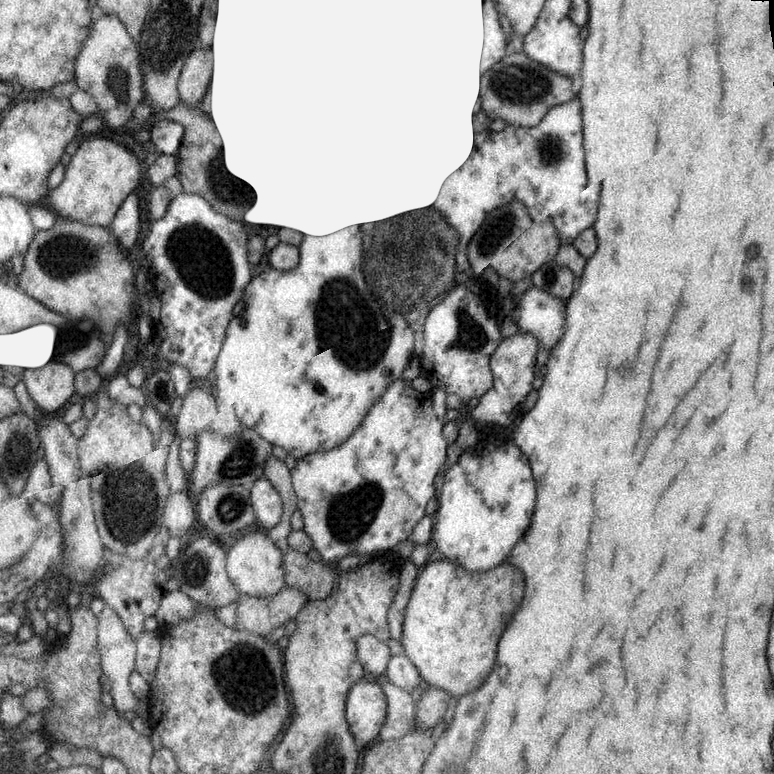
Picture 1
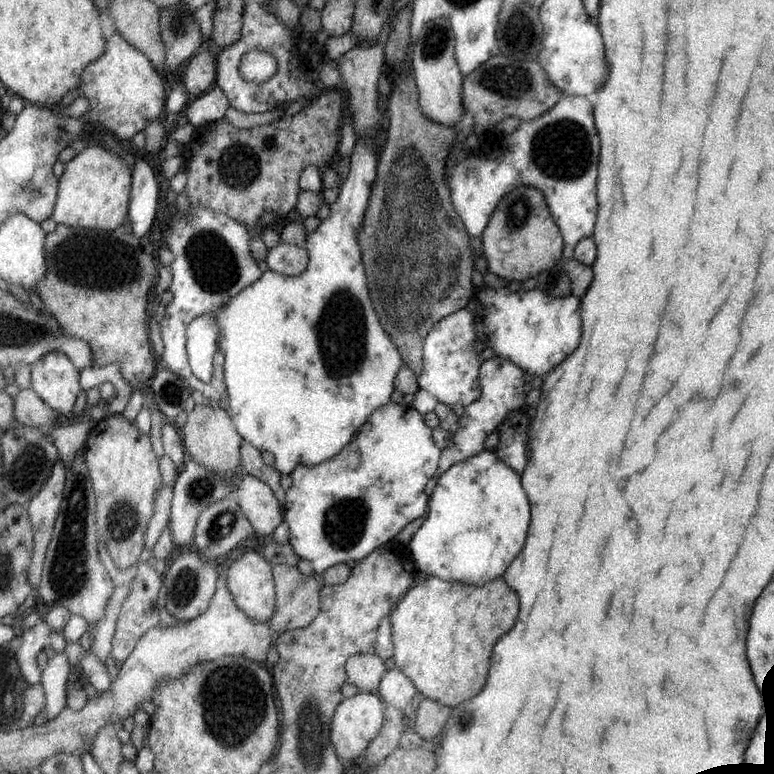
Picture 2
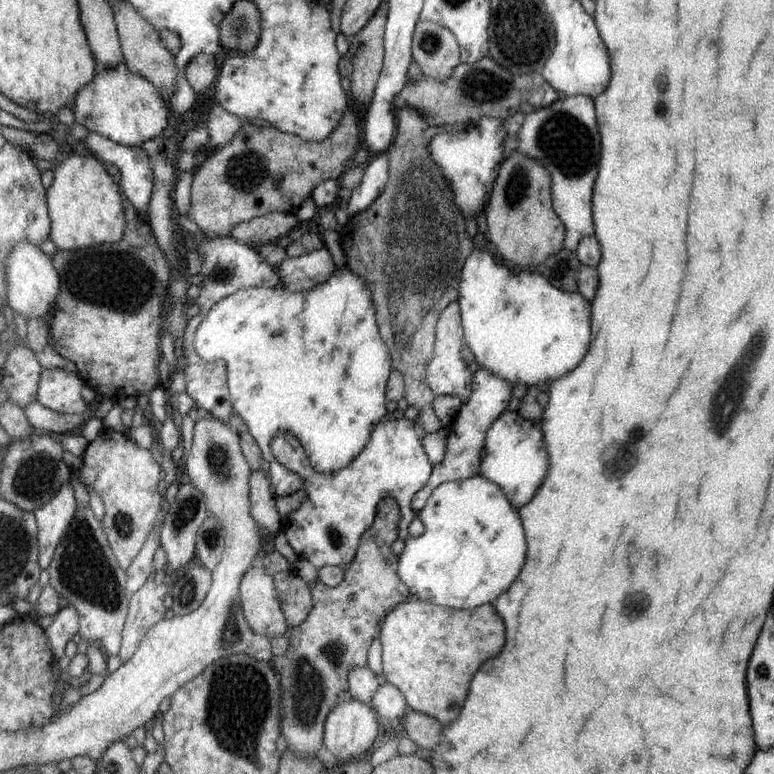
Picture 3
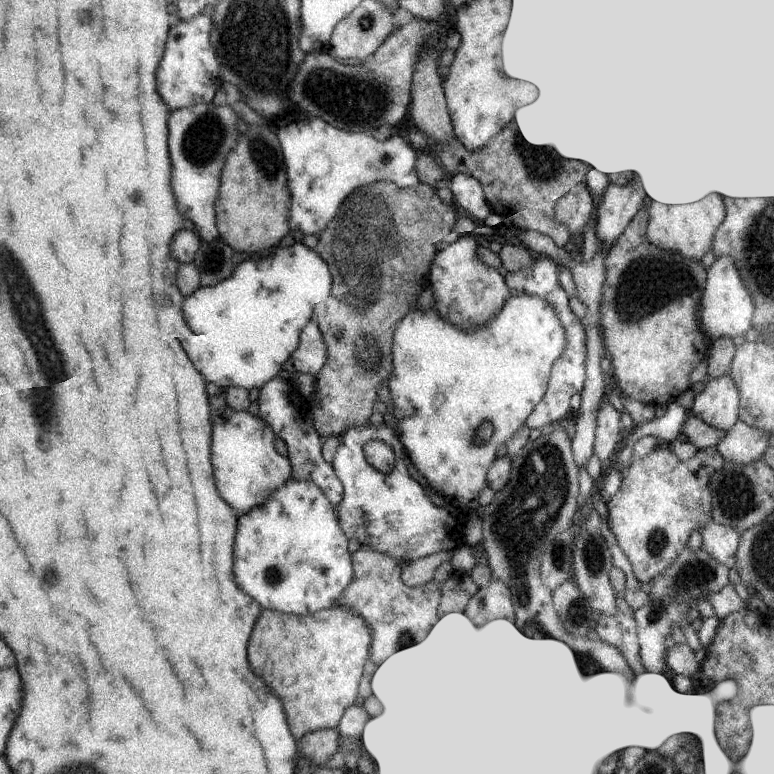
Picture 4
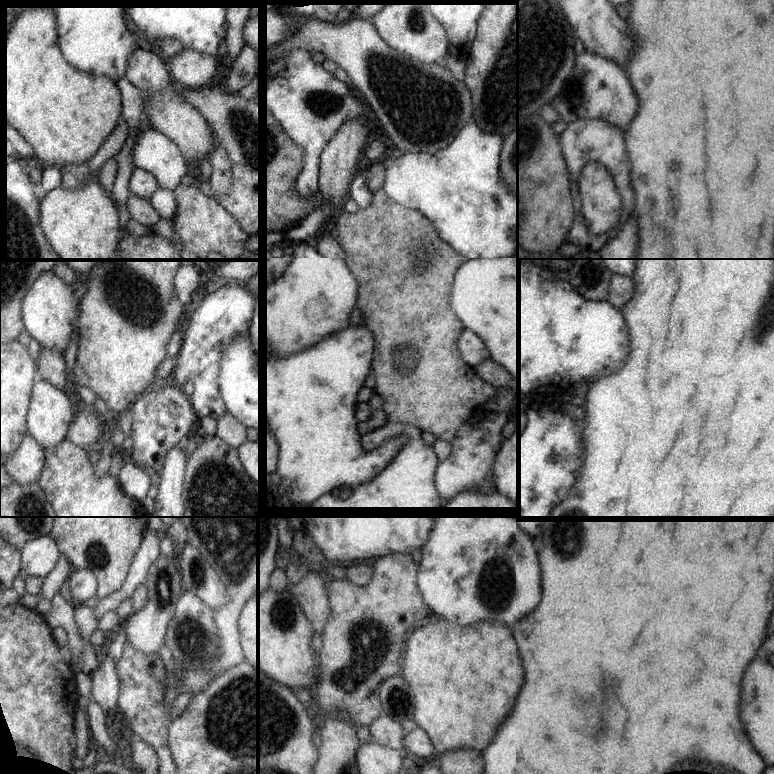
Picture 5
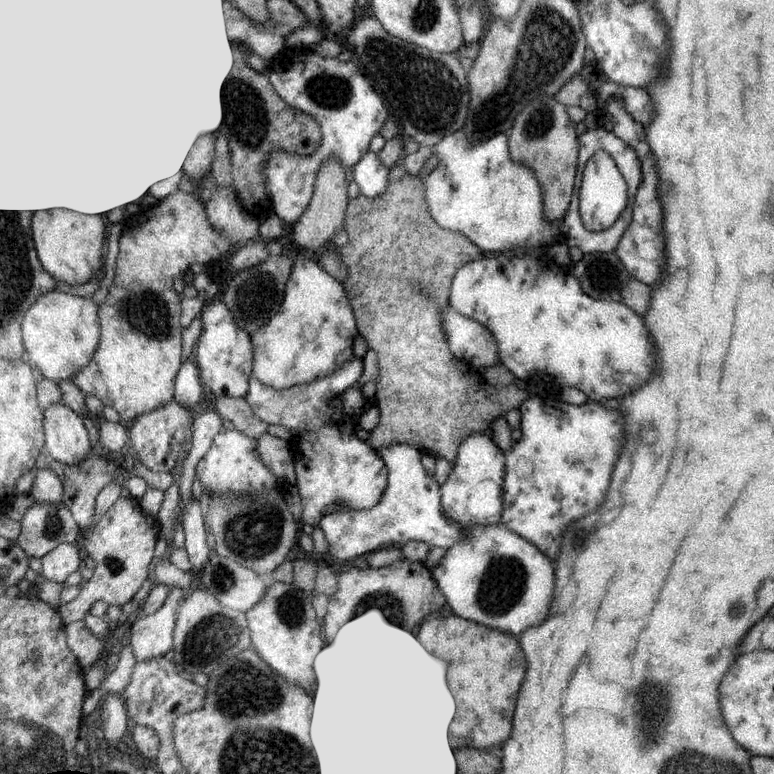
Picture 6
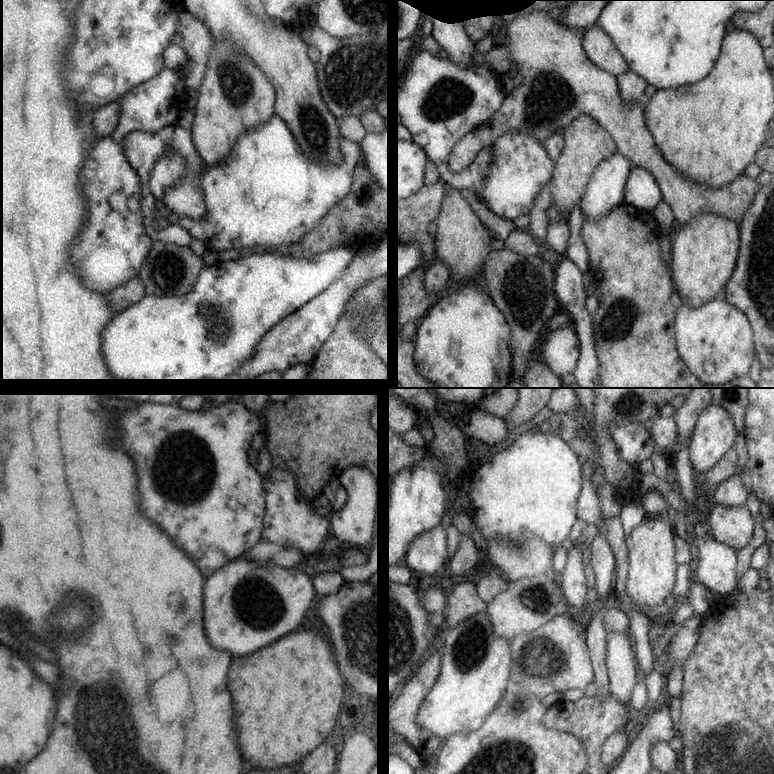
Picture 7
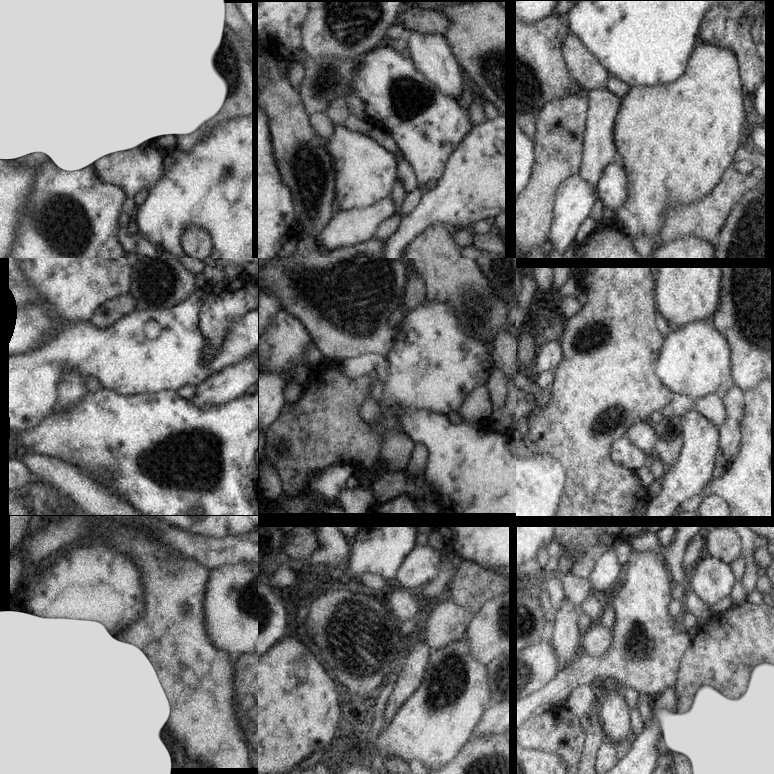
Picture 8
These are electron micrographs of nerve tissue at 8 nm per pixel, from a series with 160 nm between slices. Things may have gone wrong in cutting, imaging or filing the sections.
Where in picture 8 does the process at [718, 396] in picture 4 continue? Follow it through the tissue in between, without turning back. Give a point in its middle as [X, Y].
[693, 468]

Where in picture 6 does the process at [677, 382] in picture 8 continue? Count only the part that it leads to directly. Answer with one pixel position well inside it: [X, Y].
[60, 336]

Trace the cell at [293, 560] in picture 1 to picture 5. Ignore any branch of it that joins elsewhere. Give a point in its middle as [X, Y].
[311, 595]

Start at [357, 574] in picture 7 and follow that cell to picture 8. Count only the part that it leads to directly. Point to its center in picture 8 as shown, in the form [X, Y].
[381, 545]

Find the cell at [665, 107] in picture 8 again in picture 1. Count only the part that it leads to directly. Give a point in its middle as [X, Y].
[24, 9]

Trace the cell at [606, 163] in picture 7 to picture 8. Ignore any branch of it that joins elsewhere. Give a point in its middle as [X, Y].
[573, 200]

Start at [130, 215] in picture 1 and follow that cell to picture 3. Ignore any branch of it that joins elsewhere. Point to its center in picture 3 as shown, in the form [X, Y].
[134, 165]

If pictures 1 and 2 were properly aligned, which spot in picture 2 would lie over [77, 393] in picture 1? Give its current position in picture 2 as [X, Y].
[88, 390]

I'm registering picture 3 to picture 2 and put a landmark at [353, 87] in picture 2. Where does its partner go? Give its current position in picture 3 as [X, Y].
[363, 94]

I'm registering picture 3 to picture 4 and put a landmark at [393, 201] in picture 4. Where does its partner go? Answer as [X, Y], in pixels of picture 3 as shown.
[397, 203]

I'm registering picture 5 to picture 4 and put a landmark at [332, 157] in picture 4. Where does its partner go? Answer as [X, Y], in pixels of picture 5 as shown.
[452, 172]

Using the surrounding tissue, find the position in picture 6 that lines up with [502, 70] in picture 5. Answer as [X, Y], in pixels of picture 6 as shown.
[509, 69]

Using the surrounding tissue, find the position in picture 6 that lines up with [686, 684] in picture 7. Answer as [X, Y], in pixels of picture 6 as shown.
[85, 683]

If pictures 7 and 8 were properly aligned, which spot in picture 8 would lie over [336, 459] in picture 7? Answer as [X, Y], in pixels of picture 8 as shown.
[347, 447]

